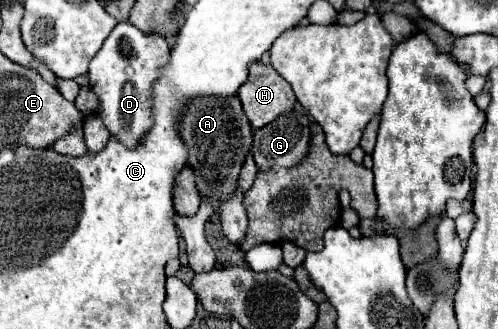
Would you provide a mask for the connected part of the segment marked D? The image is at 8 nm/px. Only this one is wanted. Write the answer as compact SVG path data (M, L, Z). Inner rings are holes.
M122 22L122 24L116 24L116 28L110 32L110 36L104 40L102 48L90 62L90 90L96 94L96 98L100 102L96 114L102 118L102 122L110 130L110 134L116 140L120 140L126 148L138 148L140 140L144 140L144 136L148 134L148 130L154 124L154 120L152 120L152 88L160 76L160 68L164 68L164 64L168 62L168 56L170 56L170 48L168 48L168 42L164 36L154 34L154 32L144 34L136 26Z

